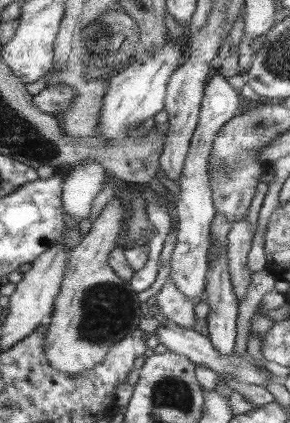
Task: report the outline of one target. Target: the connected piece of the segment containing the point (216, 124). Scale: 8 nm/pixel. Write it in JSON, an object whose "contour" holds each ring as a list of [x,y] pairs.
{"contour":[[[219,67],[213,69],[213,75],[202,102],[200,121],[191,140],[191,150],[186,159],[183,176],[177,183],[180,187],[175,209],[179,218],[177,243],[171,255],[171,271],[167,282],[174,283],[183,294],[199,301],[204,298],[208,284],[210,263],[208,254],[212,245],[212,224],[215,220],[216,206],[214,190],[210,178],[210,160],[215,139],[227,122],[239,114],[241,95],[229,84],[229,80],[219,72]]]}

